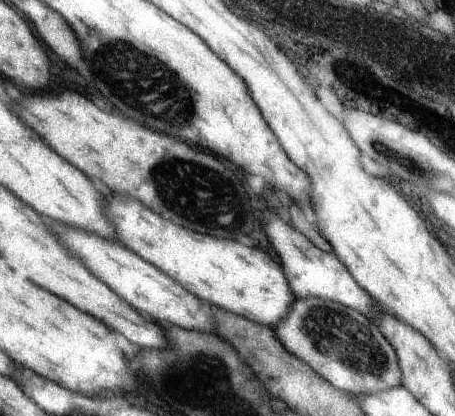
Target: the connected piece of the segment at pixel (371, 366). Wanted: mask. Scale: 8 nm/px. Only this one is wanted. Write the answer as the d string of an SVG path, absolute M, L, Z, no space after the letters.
M295 294L294 297L295 300L290 304L287 314L278 323L275 323L273 330L279 342L295 358L307 363L314 371L318 372L318 375L328 380L335 388L349 392L350 394L373 394L401 385L401 371L394 348L388 343L387 339L384 339L383 333L380 333L380 330L365 315L362 315L358 310L342 305L340 302L327 300L323 297L296 298Z

